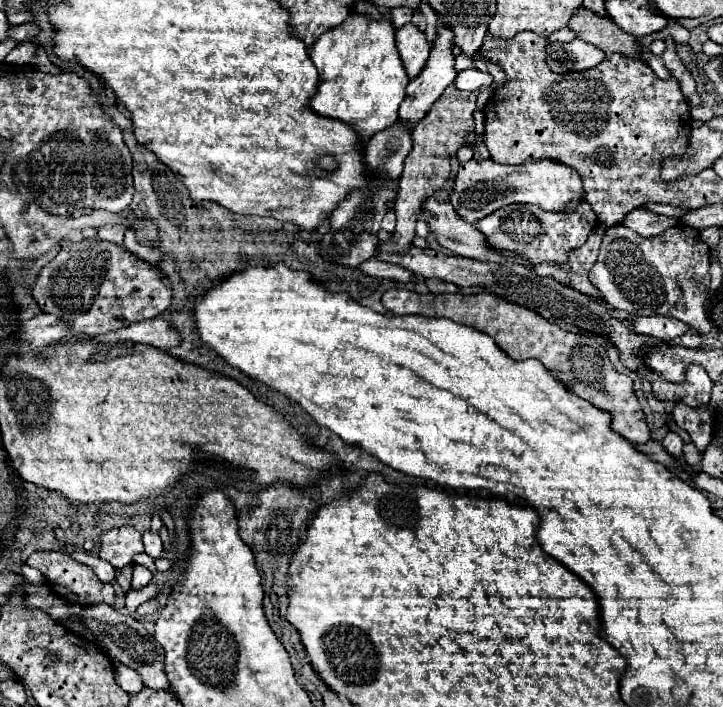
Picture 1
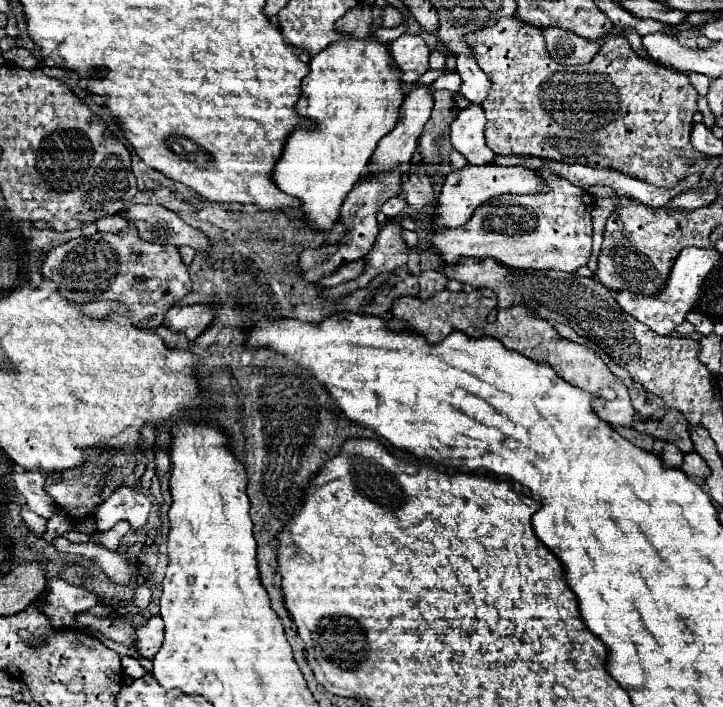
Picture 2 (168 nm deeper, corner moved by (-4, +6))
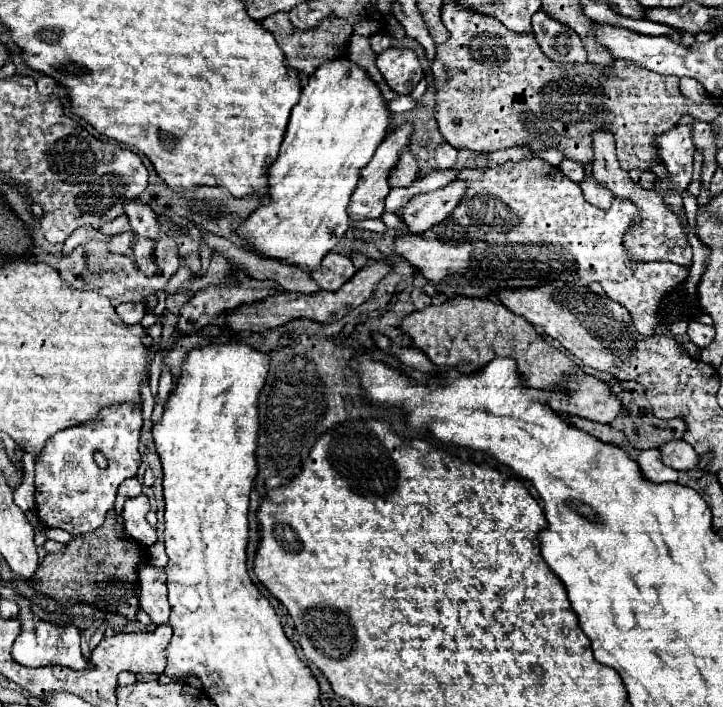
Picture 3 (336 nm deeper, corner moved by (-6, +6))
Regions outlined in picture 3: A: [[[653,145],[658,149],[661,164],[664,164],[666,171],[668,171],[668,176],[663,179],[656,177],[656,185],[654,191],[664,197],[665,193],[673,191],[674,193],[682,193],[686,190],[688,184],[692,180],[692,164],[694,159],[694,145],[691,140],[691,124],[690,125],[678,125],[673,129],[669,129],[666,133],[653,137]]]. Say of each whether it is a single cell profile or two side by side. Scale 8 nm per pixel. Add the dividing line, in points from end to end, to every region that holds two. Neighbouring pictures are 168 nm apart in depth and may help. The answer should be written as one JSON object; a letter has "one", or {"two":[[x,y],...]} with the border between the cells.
{"A":"one"}

